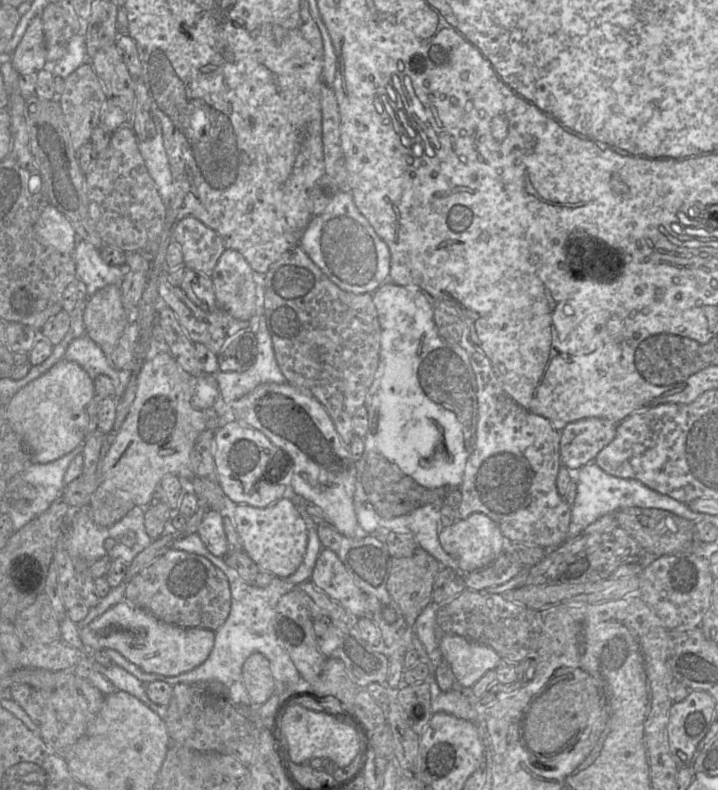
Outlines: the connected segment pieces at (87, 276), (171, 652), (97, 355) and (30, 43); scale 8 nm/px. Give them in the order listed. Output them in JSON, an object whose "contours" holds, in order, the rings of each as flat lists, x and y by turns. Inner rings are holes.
{"contours":[[[77,238,76,248,73,253,73,259,75,262,76,279,82,281,86,286,87,302,85,302,85,304,88,303,89,299,97,291,103,289,104,287,111,284,120,285,126,274,126,270,123,267,111,266,104,262,99,250,83,239]],[[125,599,81,628,79,636,84,645,96,650,115,649,144,671,163,676,177,676,198,667,208,658,215,642,215,631,166,623]],[[86,334,74,339,69,344,64,358,69,361,76,362,89,374,92,379,97,375,106,375,113,382,113,386,115,388,114,398,119,399,123,395,125,387,127,387,129,382,129,374,119,372,117,369,115,369,107,360,101,348]],[[40,15,30,22,20,43,10,56,10,62,18,73,49,70,51,63,48,63,46,58,43,22]]]}

